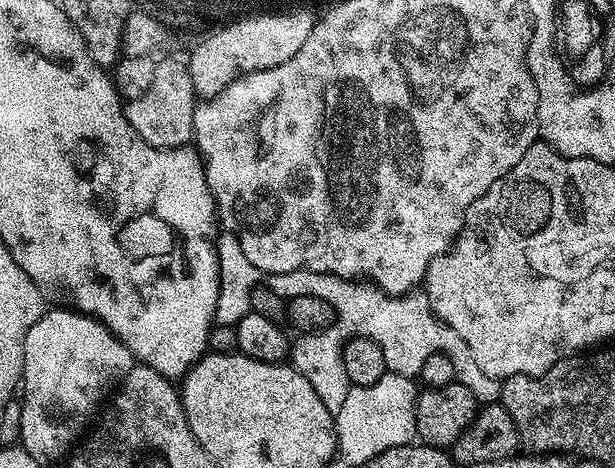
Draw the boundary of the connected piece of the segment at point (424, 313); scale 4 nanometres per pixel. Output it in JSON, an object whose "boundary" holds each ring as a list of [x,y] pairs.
{"boundary":[[[322,274],[317,280],[316,295],[324,298],[328,306],[332,306],[334,323],[323,328],[321,332],[303,335],[302,348],[295,347],[289,353],[288,360],[292,367],[300,374],[304,374],[304,378],[308,378],[308,382],[312,382],[312,390],[316,390],[320,402],[328,406],[331,414],[336,414],[340,410],[344,398],[352,387],[342,361],[342,345],[352,336],[363,336],[376,342],[376,346],[380,346],[386,356],[389,371],[411,378],[421,373],[424,358],[439,351],[440,336],[441,346],[456,342],[458,356],[466,356],[470,352],[468,342],[464,342],[464,338],[446,334],[450,327],[438,319],[425,302],[405,304],[402,296],[388,296],[375,284],[363,282],[358,278]]]}

